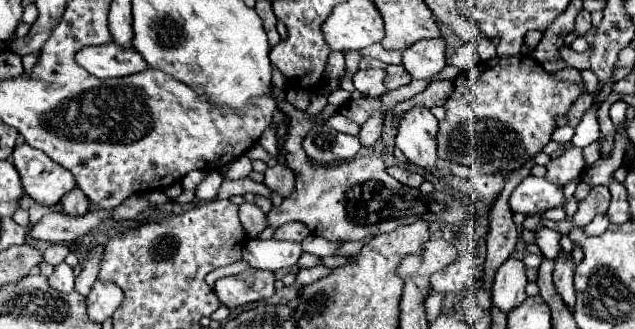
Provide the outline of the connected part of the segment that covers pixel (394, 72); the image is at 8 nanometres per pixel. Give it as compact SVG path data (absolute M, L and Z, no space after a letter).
M388 64L386 72L388 72L388 78L386 78L388 90L394 90L398 86L404 86L404 84L412 82L410 74L406 74L406 68L402 64Z

